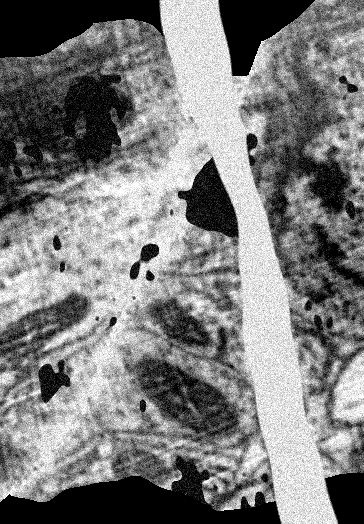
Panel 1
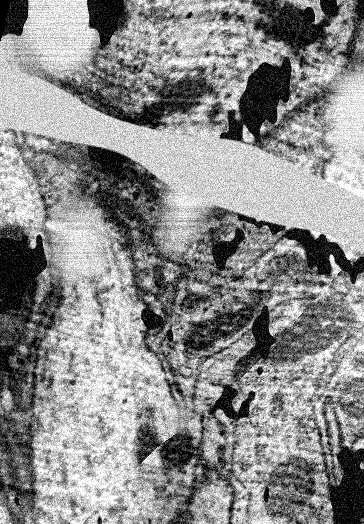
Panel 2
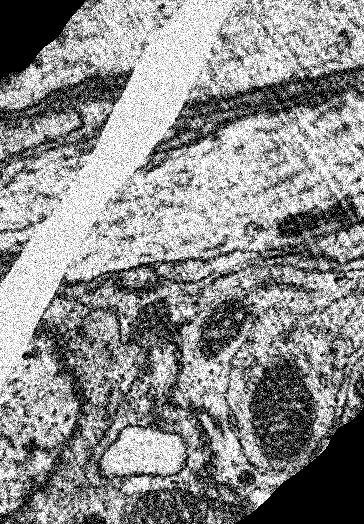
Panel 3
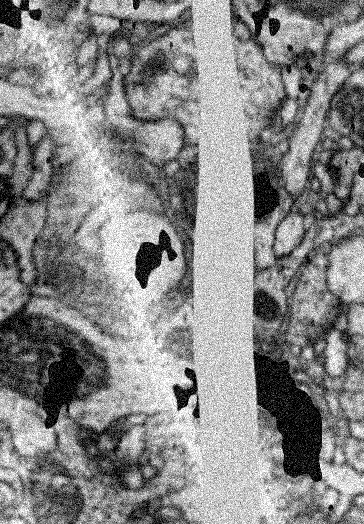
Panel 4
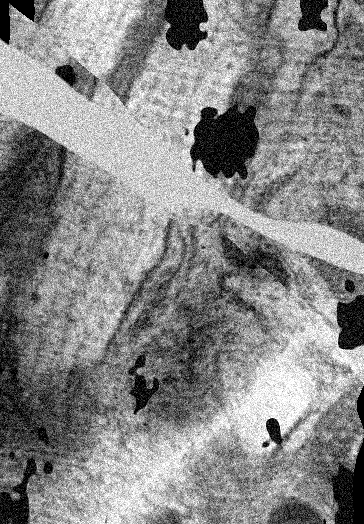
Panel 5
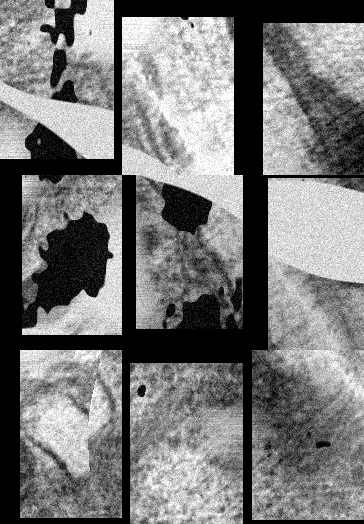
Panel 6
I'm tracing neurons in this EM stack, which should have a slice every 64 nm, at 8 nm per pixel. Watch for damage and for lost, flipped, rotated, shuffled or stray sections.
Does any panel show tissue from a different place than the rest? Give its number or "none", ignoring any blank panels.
4

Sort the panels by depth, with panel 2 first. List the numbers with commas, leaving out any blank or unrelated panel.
2, 1, 6, 5, 3

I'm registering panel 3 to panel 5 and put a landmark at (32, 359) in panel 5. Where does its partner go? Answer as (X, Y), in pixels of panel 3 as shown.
(6, 206)

